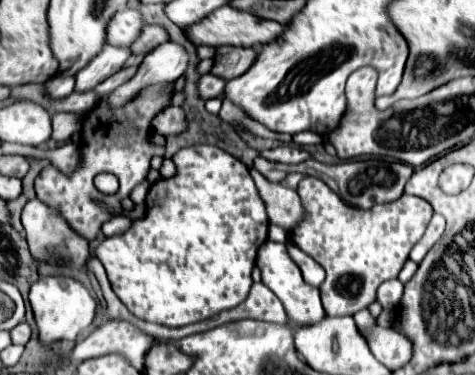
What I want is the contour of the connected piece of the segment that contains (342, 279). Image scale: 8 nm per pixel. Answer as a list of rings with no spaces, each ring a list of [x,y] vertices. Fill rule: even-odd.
[[[310,176],[302,178],[298,194],[304,216],[292,228],[290,240],[326,270],[320,294],[328,316],[352,316],[368,308],[376,300],[378,286],[398,278],[412,246],[422,238],[432,218],[432,206],[410,194],[370,210],[346,206],[322,180]]]

